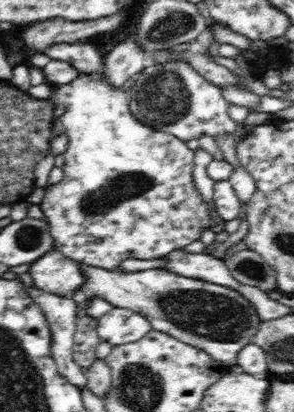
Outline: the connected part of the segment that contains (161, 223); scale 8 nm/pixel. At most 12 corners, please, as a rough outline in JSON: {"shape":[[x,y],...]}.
{"shape":[[53,86],[55,250],[115,271],[201,239],[195,151],[128,91]]}

